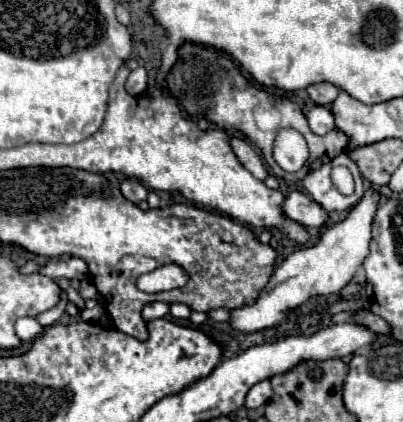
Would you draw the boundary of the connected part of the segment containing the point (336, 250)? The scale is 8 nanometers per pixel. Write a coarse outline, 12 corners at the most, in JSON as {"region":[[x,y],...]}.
{"region":[[379,188],[273,272],[233,328],[281,324],[287,310],[337,294],[369,254]]}

